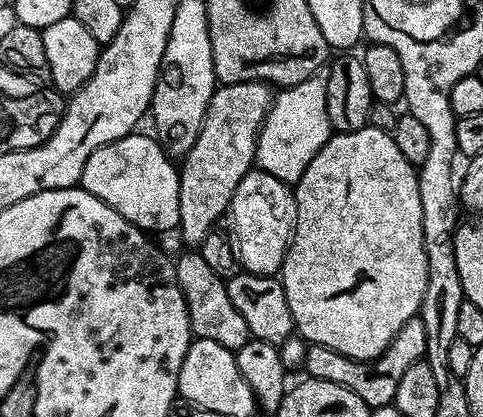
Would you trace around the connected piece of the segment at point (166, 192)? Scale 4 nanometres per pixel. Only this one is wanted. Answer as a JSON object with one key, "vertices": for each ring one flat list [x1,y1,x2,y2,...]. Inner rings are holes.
{"vertices":[[139,135,122,136,117,138,117,142,109,142,93,150,85,162,79,184,86,192,93,194,93,198,101,198,105,206,117,210,121,218,144,232,174,233,181,218,179,168,154,135]]}

